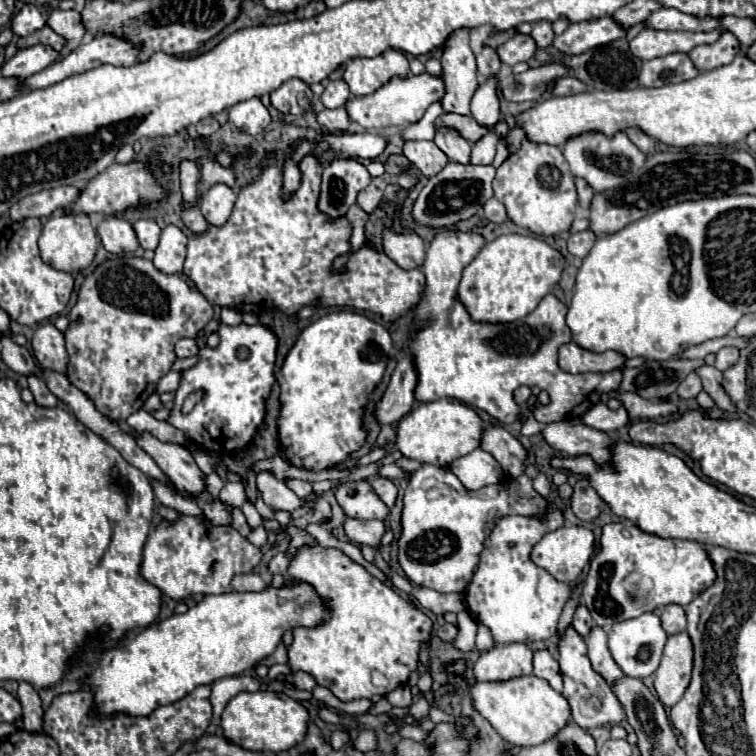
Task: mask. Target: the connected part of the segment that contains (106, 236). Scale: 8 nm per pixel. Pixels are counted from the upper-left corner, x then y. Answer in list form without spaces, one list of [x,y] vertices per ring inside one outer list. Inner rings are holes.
[[[108,216],[98,224],[98,236],[104,248],[112,254],[134,252],[138,248],[138,238],[132,224],[122,216]]]

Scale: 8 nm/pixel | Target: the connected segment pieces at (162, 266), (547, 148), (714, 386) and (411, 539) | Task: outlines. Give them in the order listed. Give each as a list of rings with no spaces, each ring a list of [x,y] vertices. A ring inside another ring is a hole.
[[[166,226],[160,236],[160,244],[154,250],[154,266],[166,274],[182,272],[186,258],[186,234],[176,226]]]
[[[524,138],[520,150],[510,154],[496,170],[492,188],[494,196],[506,206],[508,218],[516,226],[528,228],[536,236],[556,236],[566,232],[574,220],[578,206],[574,176],[558,146],[538,144]]]
[[[702,364],[696,374],[700,376],[702,384],[704,384],[704,390],[714,398],[714,402],[718,404],[718,408],[726,410],[726,412],[736,412],[736,408],[732,406],[730,398],[724,394],[724,388],[722,388],[722,372],[716,370],[714,366],[708,366],[708,364]]]
[[[422,464],[420,470],[412,474],[408,488],[404,492],[402,536],[398,540],[400,566],[404,568],[410,582],[418,586],[426,586],[438,592],[464,592],[474,572],[478,570],[480,556],[484,552],[484,542],[494,530],[494,526],[498,524],[498,520],[504,516],[514,516],[514,514],[528,516],[528,518],[536,516],[542,520],[546,508],[548,508],[548,500],[532,488],[532,480],[526,474],[522,474],[516,480],[508,480],[506,484],[498,482],[498,484],[490,484],[472,492],[472,490],[466,490],[462,482],[450,470]]]

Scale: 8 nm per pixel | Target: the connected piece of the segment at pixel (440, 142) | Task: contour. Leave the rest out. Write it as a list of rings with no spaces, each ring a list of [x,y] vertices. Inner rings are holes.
[[[446,126],[438,128],[434,142],[436,146],[440,146],[440,150],[444,150],[444,154],[448,154],[450,162],[470,162],[472,144],[464,136],[460,136],[458,130]]]

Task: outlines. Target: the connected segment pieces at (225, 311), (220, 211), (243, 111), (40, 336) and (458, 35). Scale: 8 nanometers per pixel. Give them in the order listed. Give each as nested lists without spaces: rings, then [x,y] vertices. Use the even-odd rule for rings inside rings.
[[[222,308],[221,322],[230,326],[238,326],[242,322],[242,314],[236,310],[230,310],[230,308]]]
[[[214,184],[204,194],[204,198],[200,202],[200,210],[202,210],[208,224],[222,226],[228,220],[232,208],[234,208],[234,202],[236,202],[236,194],[230,186]]]
[[[250,98],[230,108],[230,120],[236,124],[238,130],[256,136],[270,124],[270,114],[260,98]]]
[[[42,324],[32,336],[32,350],[38,364],[44,370],[66,374],[68,352],[64,346],[64,334],[54,324]]]
[[[470,28],[454,30],[442,46],[442,70],[446,96],[442,98],[444,114],[470,114],[470,98],[476,92],[476,58],[470,48]]]

